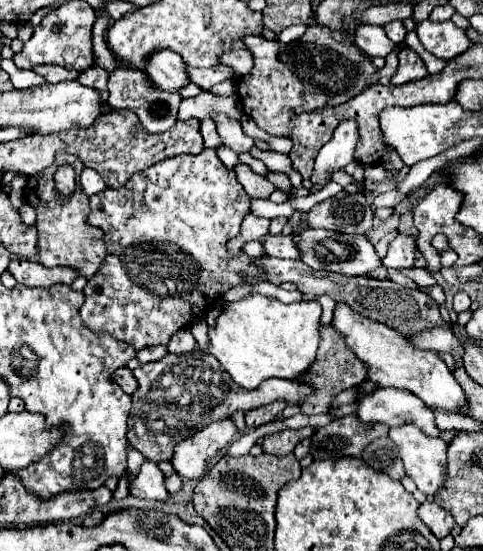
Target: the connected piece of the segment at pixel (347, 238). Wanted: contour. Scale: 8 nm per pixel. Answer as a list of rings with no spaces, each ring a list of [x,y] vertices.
[[[295,210],[289,218],[289,224],[293,228],[293,234],[297,234],[299,240],[299,250],[301,250],[301,260],[315,268],[315,270],[329,270],[335,274],[343,276],[367,276],[373,270],[381,266],[381,258],[377,256],[373,244],[369,242],[367,236],[359,234],[341,234],[341,232],[331,232],[331,230],[321,230],[321,228],[311,228],[311,226],[301,226],[303,212]]]

